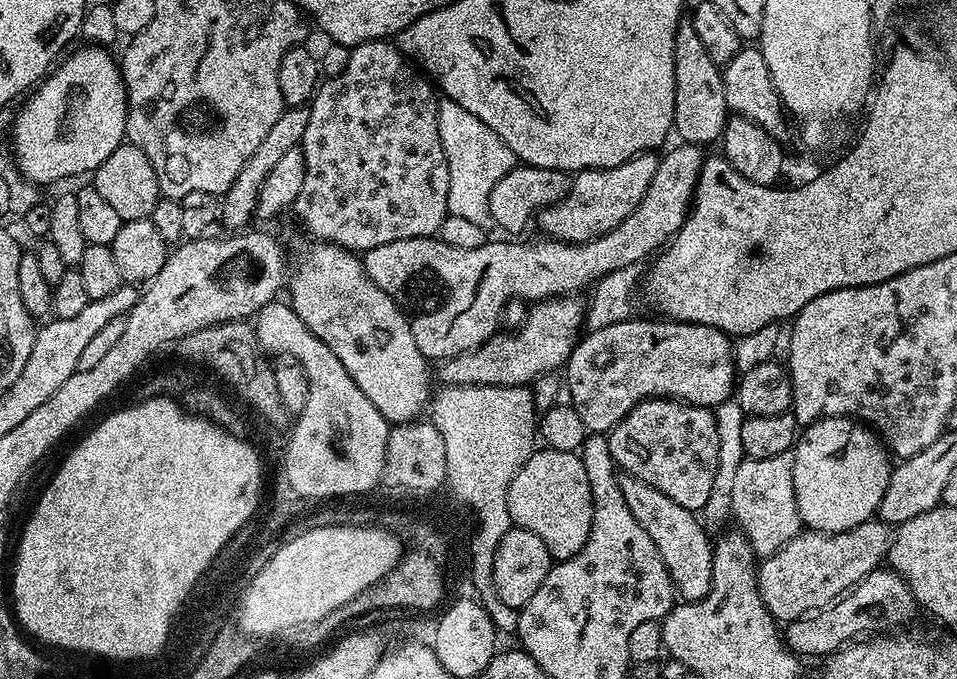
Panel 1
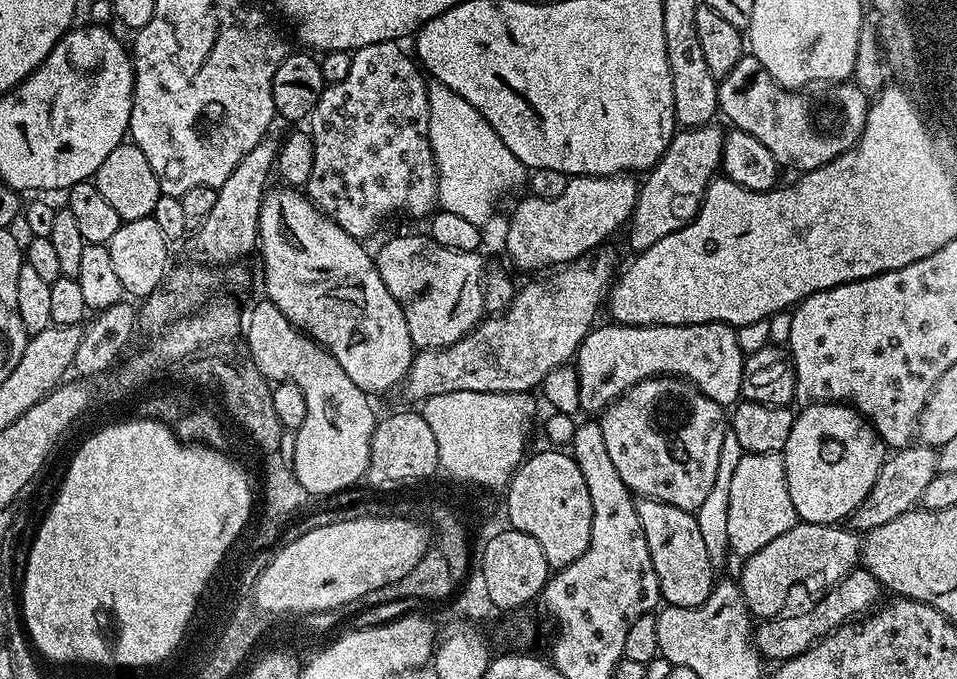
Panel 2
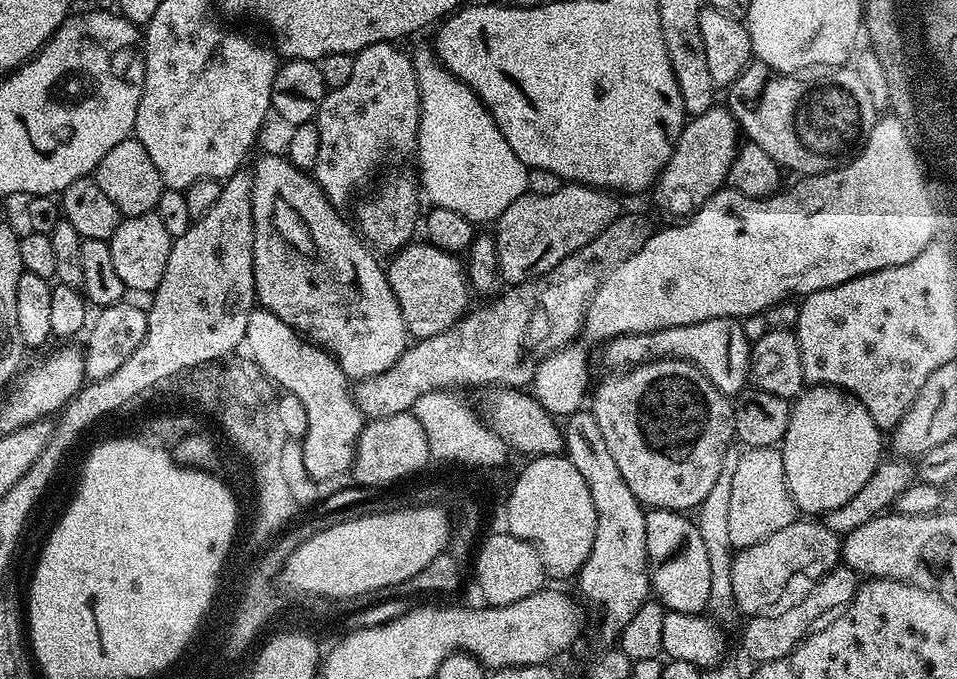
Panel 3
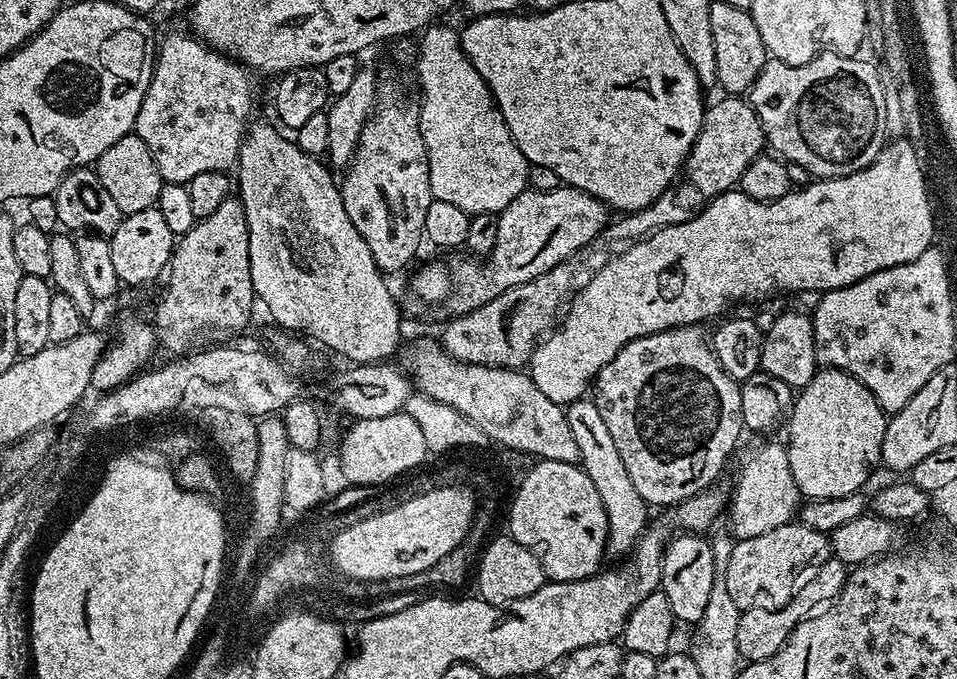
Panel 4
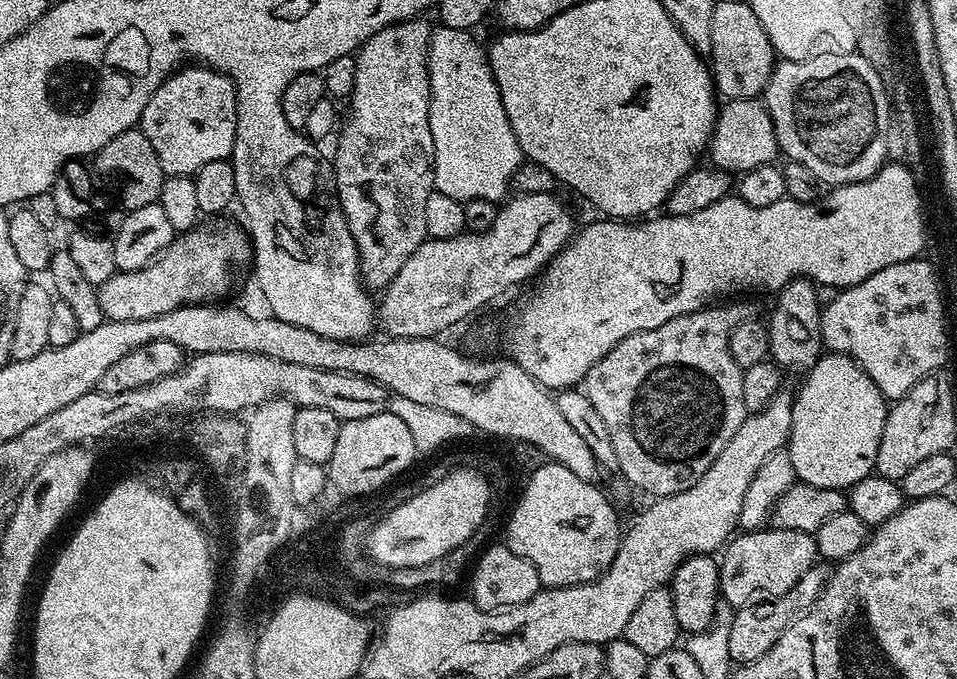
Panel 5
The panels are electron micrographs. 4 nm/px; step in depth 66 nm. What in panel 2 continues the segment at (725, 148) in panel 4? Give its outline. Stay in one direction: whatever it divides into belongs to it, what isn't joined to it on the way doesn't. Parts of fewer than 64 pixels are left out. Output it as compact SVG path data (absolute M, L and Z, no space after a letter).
M711 122L677 131L660 161L643 177L632 218L626 225L628 244L633 248L633 253L645 252L654 246L654 242L674 234L696 219L696 211L704 200L704 191L717 175L724 153L726 132L715 126Z

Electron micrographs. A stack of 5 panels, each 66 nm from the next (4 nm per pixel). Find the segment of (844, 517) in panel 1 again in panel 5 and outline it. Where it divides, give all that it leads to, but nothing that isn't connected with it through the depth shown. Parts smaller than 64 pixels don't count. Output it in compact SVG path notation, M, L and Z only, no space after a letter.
M828 352L827 354L821 355L816 365L808 369L806 375L801 380L804 381L801 382L800 389L795 389L794 392L792 402L792 433L789 434L786 445L786 450L790 454L790 462L794 462L796 479L799 483L809 484L810 486L838 488L841 490L850 489L858 482L862 482L862 478L873 475L876 467L876 459L878 458L878 442L882 442L882 430L886 426L886 418L888 417L889 401L884 399L884 395L878 390L878 386L874 386L870 374L866 374L866 370L862 370L862 366L858 366L852 357L843 356L837 352Z

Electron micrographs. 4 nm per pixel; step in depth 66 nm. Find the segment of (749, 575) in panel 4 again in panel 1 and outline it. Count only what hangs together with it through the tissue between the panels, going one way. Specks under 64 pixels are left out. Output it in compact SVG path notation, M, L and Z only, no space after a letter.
M879 518L870 519L865 524L851 528L849 532L802 530L797 536L790 538L786 546L782 546L774 554L765 556L759 561L756 570L756 588L760 591L764 609L777 622L791 622L827 608L852 589L858 581L866 578L866 574L870 574L885 563L889 543L889 525Z

